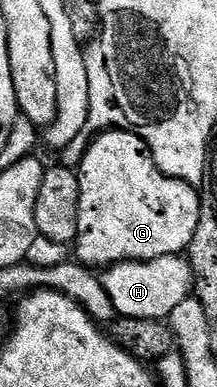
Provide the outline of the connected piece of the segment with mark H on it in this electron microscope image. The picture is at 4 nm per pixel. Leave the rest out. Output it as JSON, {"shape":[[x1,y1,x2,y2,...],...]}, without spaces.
{"shape":[[181,254,163,256,146,262,117,262,104,271,103,281,107,288,107,296,111,296,114,311,122,318,160,318,168,319,175,304,183,304,183,300,190,297,195,290,195,275,189,266,188,257]]}

